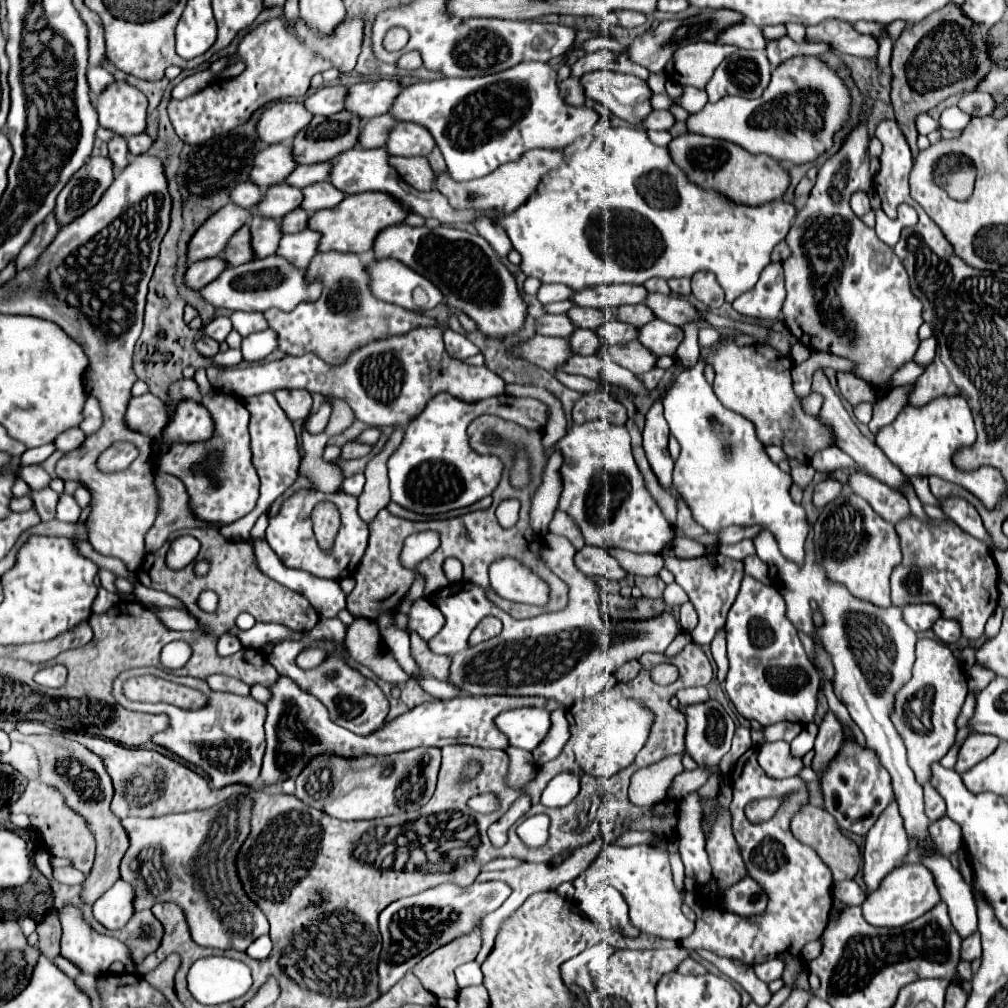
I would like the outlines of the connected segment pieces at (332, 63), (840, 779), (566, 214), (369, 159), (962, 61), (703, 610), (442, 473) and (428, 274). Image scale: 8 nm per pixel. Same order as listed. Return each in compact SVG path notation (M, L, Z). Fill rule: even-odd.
M280 17L278 21L266 21L254 31L250 31L238 47L240 59L246 61L246 69L242 75L234 79L218 79L204 91L190 95L182 101L172 99L168 105L170 121L184 143L198 145L208 141L214 135L226 133L242 123L268 101L286 99L286 97L304 97L310 79L316 73L324 73L330 67L338 67L338 71L346 73L356 67L356 59L362 47L362 19L346 19L334 31L330 41L322 41L322 37L314 37L302 21L288 21Z
M842 745L830 763L830 769L826 769L826 777L822 777L822 791L824 809L838 821L838 827L858 835L866 835L886 805L894 801L890 775L878 765L874 751L862 749L860 745Z
M610 127L606 129L600 137L596 137L588 149L584 151L576 151L568 163L560 165L558 169L554 169L544 181L542 185L538 185L536 193L522 205L518 207L514 213L506 215L506 217L498 217L500 225L506 229L512 247L522 255L522 263L520 269L526 277L536 277L542 283L562 283L574 291L584 289L584 287L594 287L594 285L602 285L602 283L632 283L632 285L644 285L648 279L652 277L662 277L662 279L670 279L670 277L692 277L696 271L706 270L712 271L720 283L720 287L724 289L725 301L732 303L736 297L740 297L742 293L750 291L752 285L758 281L762 269L770 263L770 253L774 249L776 243L780 243L792 221L796 217L796 209L790 203L784 203L782 199L760 205L760 207L746 207L746 205L734 205L732 201L726 201L724 197L718 197L710 191L698 189L698 185L690 185L690 181L686 181L686 175L674 165L674 161L670 161L670 153L666 147L656 147L650 145L650 139L646 137L646 131L638 129L638 127Z
M348 149L338 153L334 159L330 159L330 183L340 189L346 195L354 195L354 193L364 193L364 191L382 191L392 195L404 209L408 209L408 213L416 213L422 215L424 219L436 217L440 223L452 223L452 221L460 221L460 223L470 223L474 217L478 217L478 213L458 213L454 209L450 209L448 201L444 197L424 197L424 193L410 189L410 185L406 185L402 181L402 177L398 177L398 173L390 167L388 163L388 153L386 149Z
M948 3L942 11L932 13L926 21L918 25L906 27L902 35L896 39L892 49L892 107L896 113L896 121L900 123L902 133L912 145L912 155L916 157L916 115L936 107L946 97L974 91L974 85L990 71L994 63L986 57L986 33L972 25L970 19L958 13L958 5Z
M706 553L696 559L678 559L678 557L664 557L664 569L668 569L674 575L674 581L686 591L690 603L694 605L698 613L698 625L692 631L692 641L694 643L712 643L716 633L724 629L728 609L732 607L736 595L738 595L738 585L744 577L744 565L742 561L734 561L726 555L716 555L716 553Z
M448 393L436 395L426 409L404 429L404 439L388 459L388 479L392 501L422 513L436 515L458 507L468 507L496 489L504 463L496 455L478 455L468 443L468 425L480 415L514 417L514 423L528 431L542 433L548 421L548 405L532 397L498 395L476 403L460 401Z
M404 223L390 225L378 233L374 239L374 259L396 259L414 269L416 273L422 273L426 279L434 281L438 289L442 289L446 303L452 305L456 311L466 311L468 317L476 321L476 325L492 337L506 337L508 333L516 333L526 315L526 303L520 297L520 291L516 287L514 277L510 271L500 263L498 255L490 247L486 239L482 239L476 233L468 233L462 229L452 229L452 227L438 227L438 229L428 229L428 227L410 227Z

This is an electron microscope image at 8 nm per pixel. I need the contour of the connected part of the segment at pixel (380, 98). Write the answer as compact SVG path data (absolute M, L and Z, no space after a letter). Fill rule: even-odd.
M380 79L380 81L364 81L348 87L344 109L348 113L358 115L360 119L372 119L384 115L390 107L390 101L402 91L398 81Z

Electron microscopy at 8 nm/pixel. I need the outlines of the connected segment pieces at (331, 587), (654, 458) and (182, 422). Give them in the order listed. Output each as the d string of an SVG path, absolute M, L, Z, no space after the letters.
M250 539L250 545L252 545L252 551L254 551L254 561L256 561L256 567L266 573L266 577L274 579L276 583L304 595L312 607L318 611L320 617L336 617L344 607L346 607L346 595L342 593L338 581L332 581L332 579L320 579L320 577L314 577L312 573L308 571L302 571L302 569L292 569L292 567L286 567L282 561L278 561L276 553L270 549L270 545L264 541L264 539Z
M672 379L664 387L664 391L658 395L658 399L654 401L654 405L646 413L646 427L642 431L646 457L650 461L652 471L656 473L656 477L660 479L660 483L664 487L670 487L672 485L672 467L674 467L674 461L672 461L672 457L668 453L668 437L670 437L670 431L668 431L668 423L666 423L666 419L662 415L662 411L664 411L662 399L664 399L666 391L674 385L674 381L676 379Z
M184 401L182 405L178 405L176 417L162 433L162 439L166 445L172 445L174 441L194 443L194 441L208 439L212 431L214 431L214 423L210 419L210 413L202 409L202 405Z

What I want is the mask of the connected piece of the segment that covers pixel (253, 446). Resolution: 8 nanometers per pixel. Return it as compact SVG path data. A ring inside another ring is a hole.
M272 393L264 395L254 395L250 399L244 399L246 409L250 411L250 451L252 451L252 463L258 471L260 477L260 497L256 507L236 523L224 525L220 529L220 535L228 541L246 541L250 539L250 531L256 523L256 519L272 505L276 497L280 497L298 477L298 467L300 467L300 453L298 453L298 443L296 443L296 433L292 429L290 419L284 415L280 405L276 403Z

